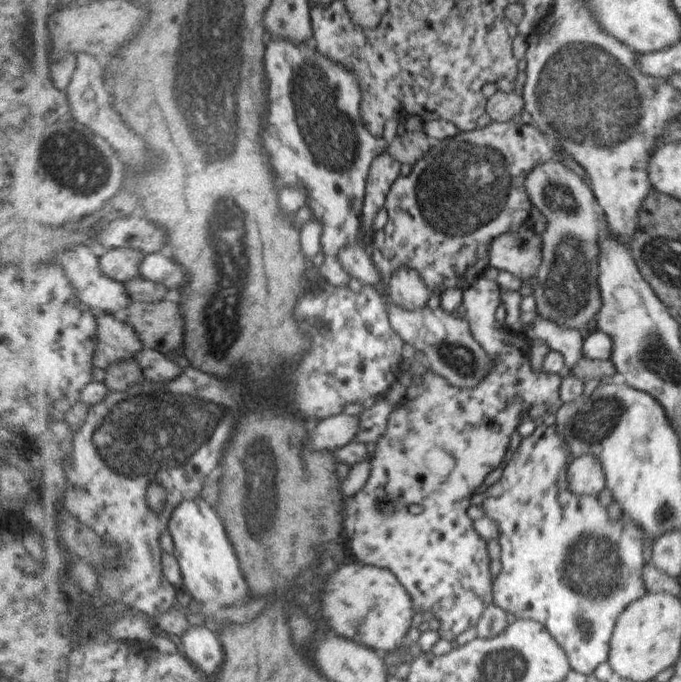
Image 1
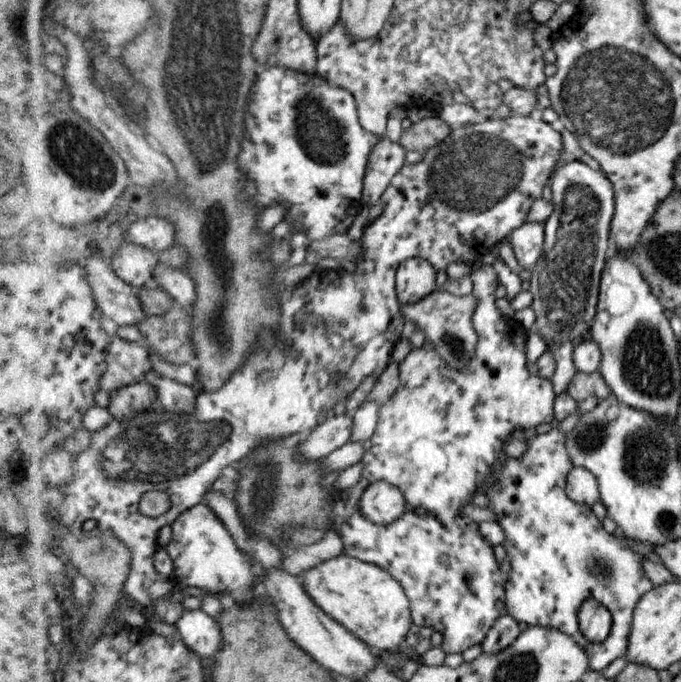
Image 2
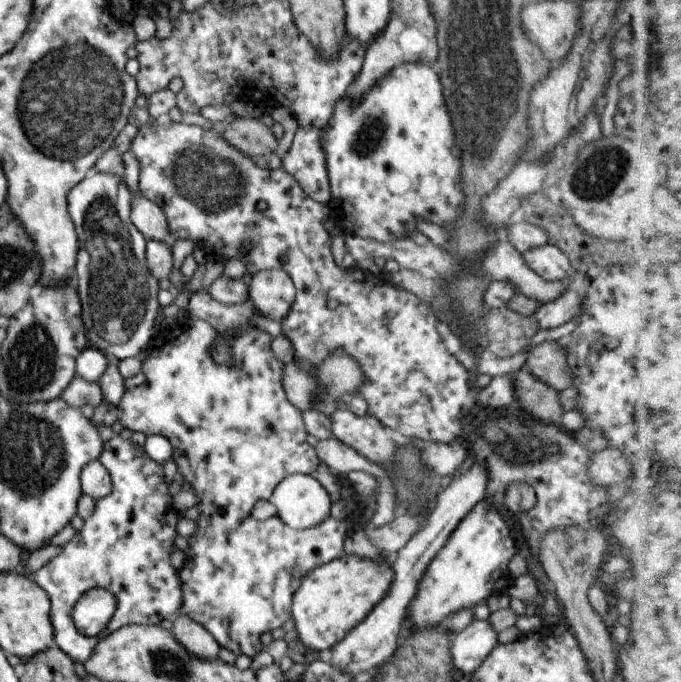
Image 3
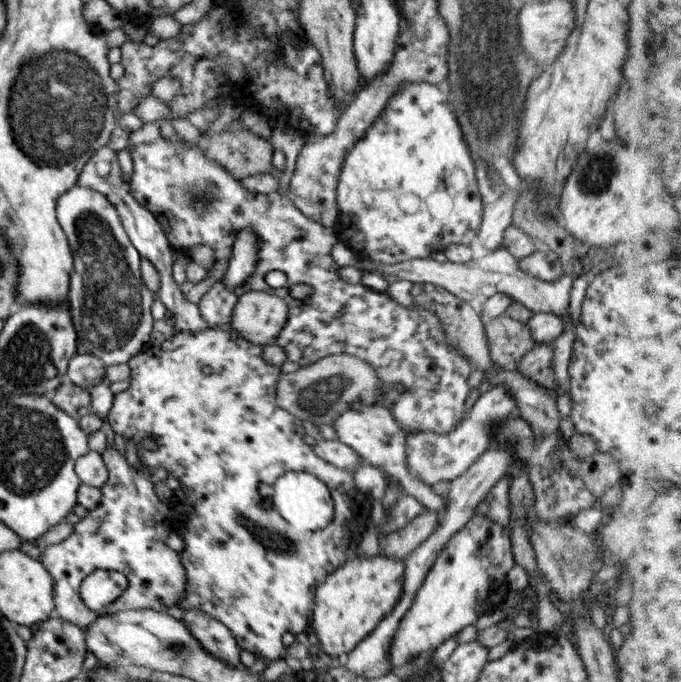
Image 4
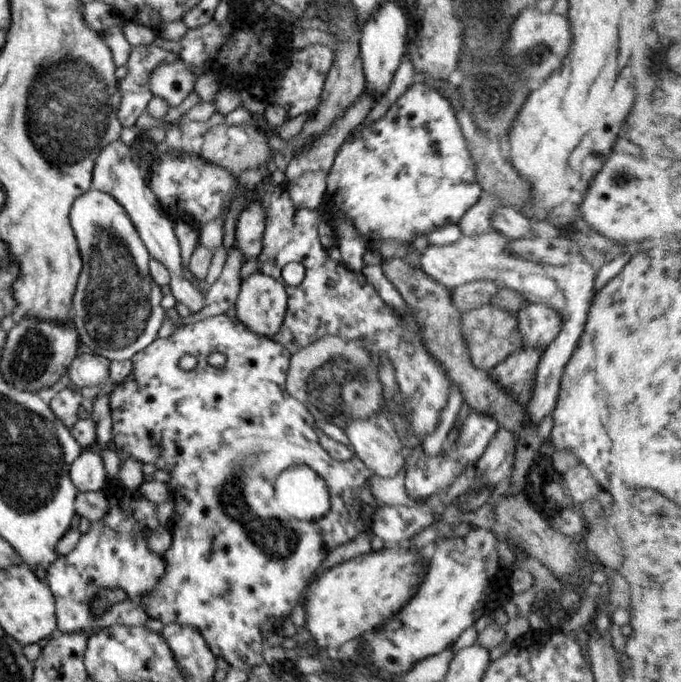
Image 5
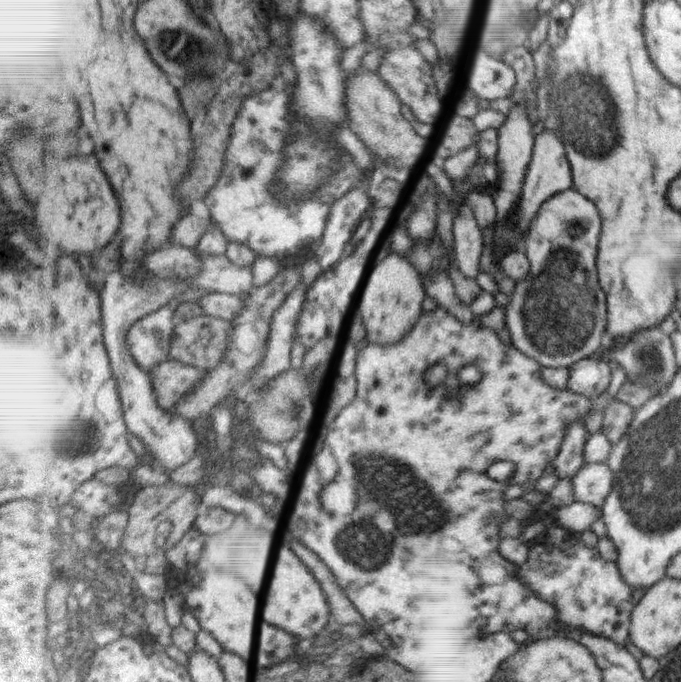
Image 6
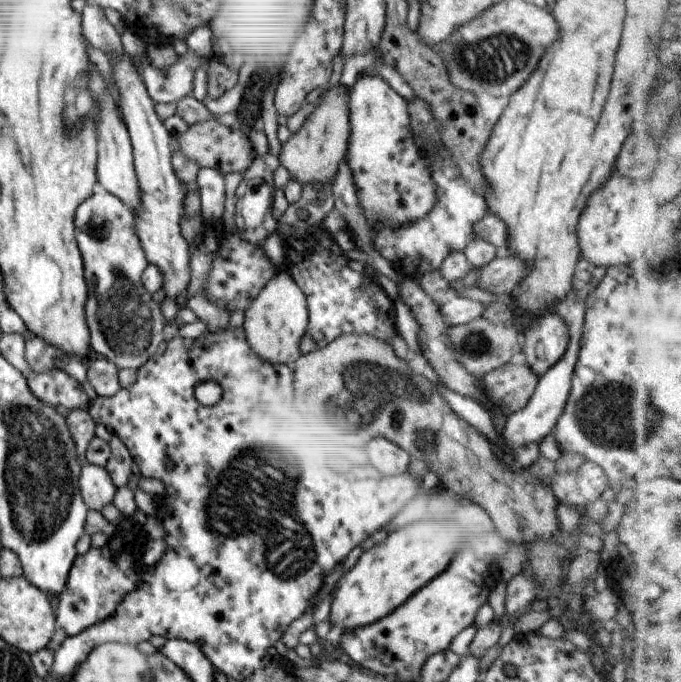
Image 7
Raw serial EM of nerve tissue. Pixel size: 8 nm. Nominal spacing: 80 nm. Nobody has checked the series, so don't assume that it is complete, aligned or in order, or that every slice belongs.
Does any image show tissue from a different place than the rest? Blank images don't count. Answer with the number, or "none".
none

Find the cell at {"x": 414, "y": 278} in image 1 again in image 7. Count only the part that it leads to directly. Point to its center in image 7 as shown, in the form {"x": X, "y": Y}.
{"x": 274, "y": 324}

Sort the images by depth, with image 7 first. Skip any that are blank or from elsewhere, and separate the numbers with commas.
7, 6, 5, 4, 3, 2, 1

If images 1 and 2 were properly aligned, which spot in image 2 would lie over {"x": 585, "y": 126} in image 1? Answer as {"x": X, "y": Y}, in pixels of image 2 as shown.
{"x": 610, "y": 126}

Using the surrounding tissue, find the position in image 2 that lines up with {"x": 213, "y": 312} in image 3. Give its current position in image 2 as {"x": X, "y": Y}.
{"x": 469, "y": 306}

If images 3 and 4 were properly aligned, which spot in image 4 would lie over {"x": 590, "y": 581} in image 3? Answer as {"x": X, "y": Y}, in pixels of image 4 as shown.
{"x": 588, "y": 583}

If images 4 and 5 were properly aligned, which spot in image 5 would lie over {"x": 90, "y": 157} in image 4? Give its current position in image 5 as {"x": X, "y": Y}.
{"x": 100, "y": 155}

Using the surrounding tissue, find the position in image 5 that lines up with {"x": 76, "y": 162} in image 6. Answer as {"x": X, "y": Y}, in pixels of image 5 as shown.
{"x": 634, "y": 170}

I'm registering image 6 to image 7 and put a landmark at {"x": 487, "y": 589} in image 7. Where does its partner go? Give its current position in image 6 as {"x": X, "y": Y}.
{"x": 186, "y": 595}

